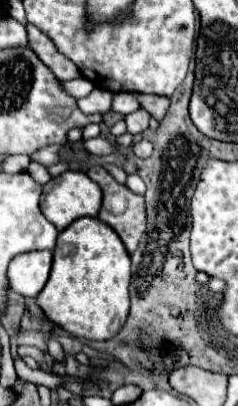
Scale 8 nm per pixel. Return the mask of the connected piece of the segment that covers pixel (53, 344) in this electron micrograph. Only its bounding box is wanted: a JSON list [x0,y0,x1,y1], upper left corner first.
[48,337,66,363]

